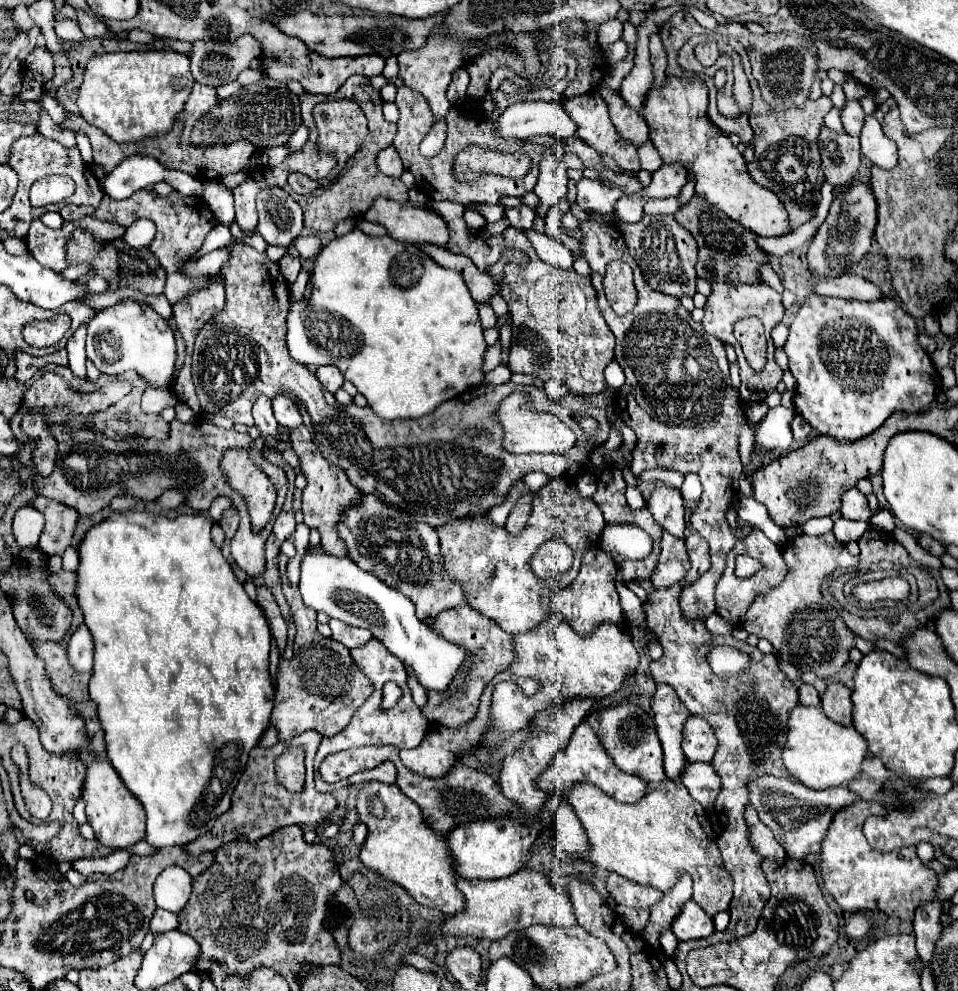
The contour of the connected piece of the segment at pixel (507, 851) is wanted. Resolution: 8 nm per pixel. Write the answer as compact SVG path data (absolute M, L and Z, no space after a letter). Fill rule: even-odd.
M508 816L462 824L446 836L446 842L458 878L504 878L518 872L518 868L526 862L526 854L538 838L538 832L538 824L524 826L518 824L516 818L512 820L512 816Z

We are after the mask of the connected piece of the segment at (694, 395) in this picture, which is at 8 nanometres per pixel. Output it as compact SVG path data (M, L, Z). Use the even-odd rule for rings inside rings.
M586 218L580 222L580 230L580 256L590 264L596 286L600 280L600 310L616 336L614 356L626 374L626 382L618 392L618 406L620 418L624 418L626 424L630 418L630 426L638 436L638 444L632 452L632 472L642 474L652 468L668 468L682 474L694 472L702 482L702 496L690 516L690 528L708 542L712 564L708 572L684 588L680 610L684 618L706 620L714 612L714 588L724 572L726 554L736 544L724 514L738 494L738 478L742 474L738 430L744 422L750 428L754 428L754 424L744 418L738 396L730 386L724 344L708 334L700 322L694 322L680 300L660 294L646 284L616 226ZM612 260L622 260L634 270L638 300L626 316L618 316L612 310L602 290L604 272Z

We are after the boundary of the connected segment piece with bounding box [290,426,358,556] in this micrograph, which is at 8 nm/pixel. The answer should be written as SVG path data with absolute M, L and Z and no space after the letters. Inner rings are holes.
M300 426L300 428L290 432L290 444L292 444L292 450L298 454L300 470L306 476L306 488L302 490L304 524L310 526L310 528L316 528L320 532L320 536L322 536L322 544L320 546L324 548L324 552L330 552L330 554L336 554L336 556L344 556L346 548L344 548L344 542L340 540L340 536L336 534L334 526L338 524L342 510L358 500L358 488L354 488L350 484L348 476L344 474L344 470L340 466L330 464L318 450L312 450L316 446L314 446L306 426Z

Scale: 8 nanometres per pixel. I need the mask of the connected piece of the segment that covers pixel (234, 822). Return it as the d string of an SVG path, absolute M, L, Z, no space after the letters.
M278 742L276 746L272 748L254 748L250 752L250 758L248 758L248 764L246 764L246 770L238 782L238 788L234 790L232 794L232 808L228 812L224 812L214 828L210 830L210 834L204 834L200 838L196 838L192 844L186 844L184 850L186 852L192 852L192 856L198 856L200 852L214 852L218 846L222 844L228 844L236 838L246 838L248 842L256 842L264 836L268 836L270 832L282 828L282 826L290 826L290 824L318 824L320 820L324 820L336 806L336 798L332 794L322 794L322 792L316 792L314 788L314 772L312 772L312 766L308 764L308 770L306 770L306 786L302 792L294 794L294 792L288 792L276 778L276 772L274 772L274 760L284 752L284 744Z

